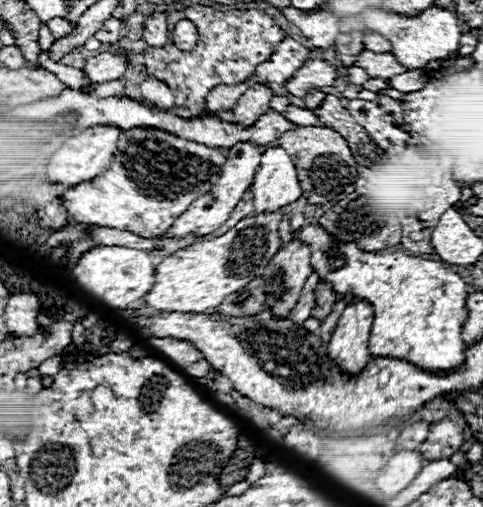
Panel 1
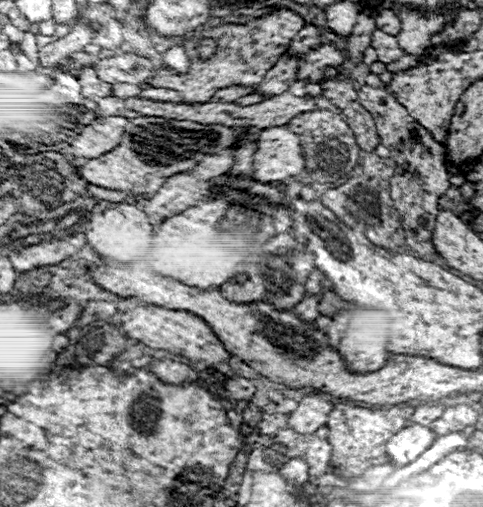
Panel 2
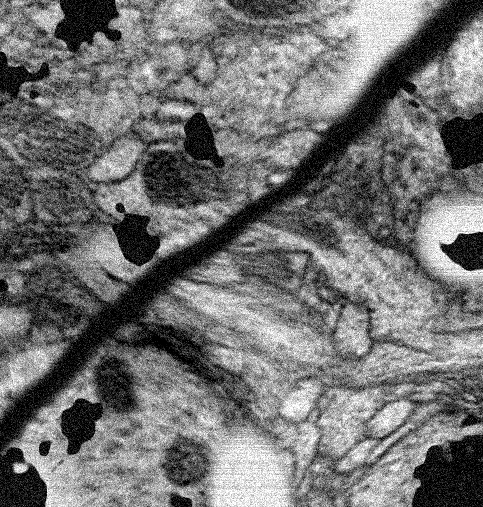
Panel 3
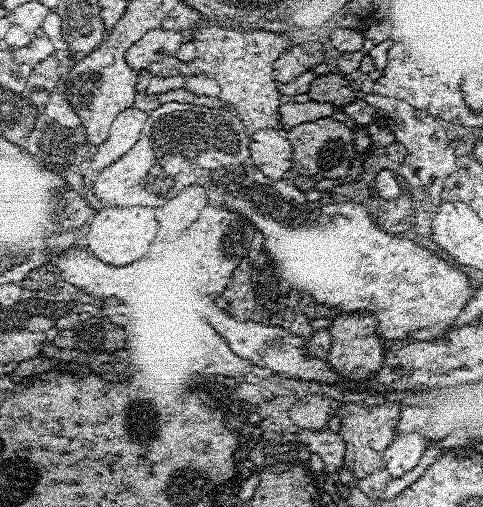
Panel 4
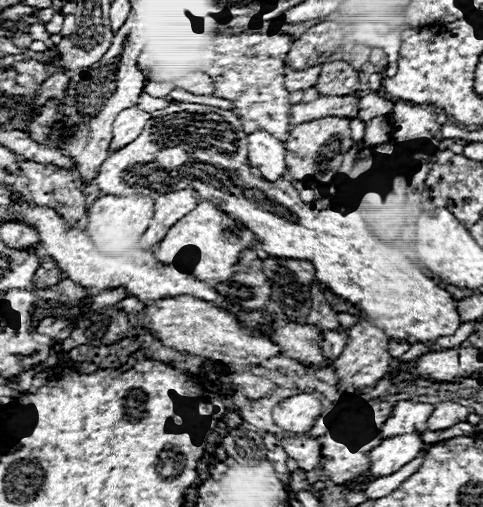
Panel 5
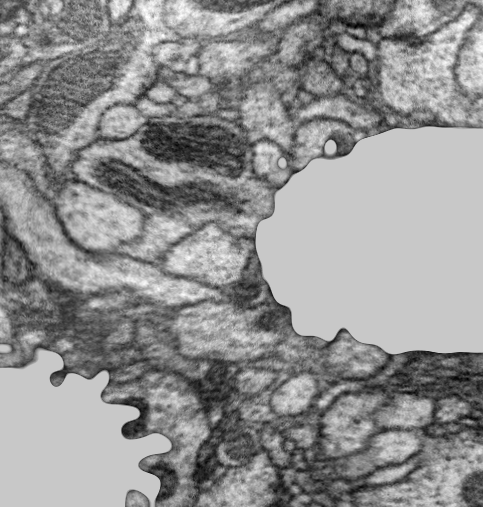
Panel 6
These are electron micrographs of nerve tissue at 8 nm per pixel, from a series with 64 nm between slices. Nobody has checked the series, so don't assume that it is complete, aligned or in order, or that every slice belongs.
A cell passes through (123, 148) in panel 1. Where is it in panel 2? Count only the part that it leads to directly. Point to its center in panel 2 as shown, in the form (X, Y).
(157, 148)

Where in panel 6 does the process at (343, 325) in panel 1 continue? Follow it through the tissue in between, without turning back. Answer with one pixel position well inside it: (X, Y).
(363, 349)

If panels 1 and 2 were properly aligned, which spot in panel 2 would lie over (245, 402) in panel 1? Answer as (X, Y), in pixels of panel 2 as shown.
(259, 384)

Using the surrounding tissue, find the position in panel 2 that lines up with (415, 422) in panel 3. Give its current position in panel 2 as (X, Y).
(428, 458)

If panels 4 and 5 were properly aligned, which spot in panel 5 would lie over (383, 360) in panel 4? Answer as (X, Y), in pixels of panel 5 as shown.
(390, 365)

